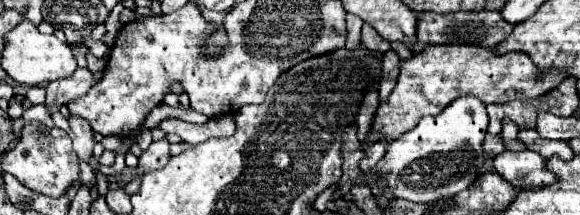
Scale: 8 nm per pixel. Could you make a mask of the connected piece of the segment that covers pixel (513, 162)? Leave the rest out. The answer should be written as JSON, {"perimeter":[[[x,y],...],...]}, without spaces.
{"perimeter":[[[533,150],[501,152],[493,160],[495,170],[515,188],[543,188],[555,184],[559,178],[547,168],[541,154]]]}

